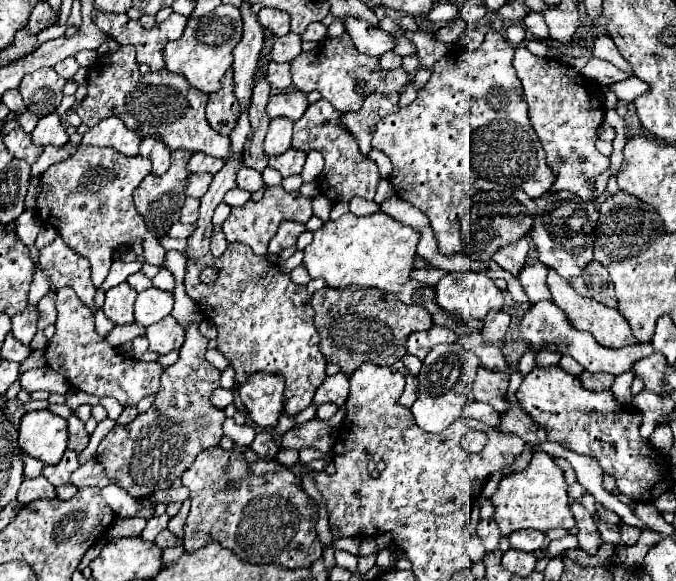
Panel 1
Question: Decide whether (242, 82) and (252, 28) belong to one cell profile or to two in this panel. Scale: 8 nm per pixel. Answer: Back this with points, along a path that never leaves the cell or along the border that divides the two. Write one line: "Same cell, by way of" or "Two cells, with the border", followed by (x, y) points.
Same cell, by way of (258, 37)

